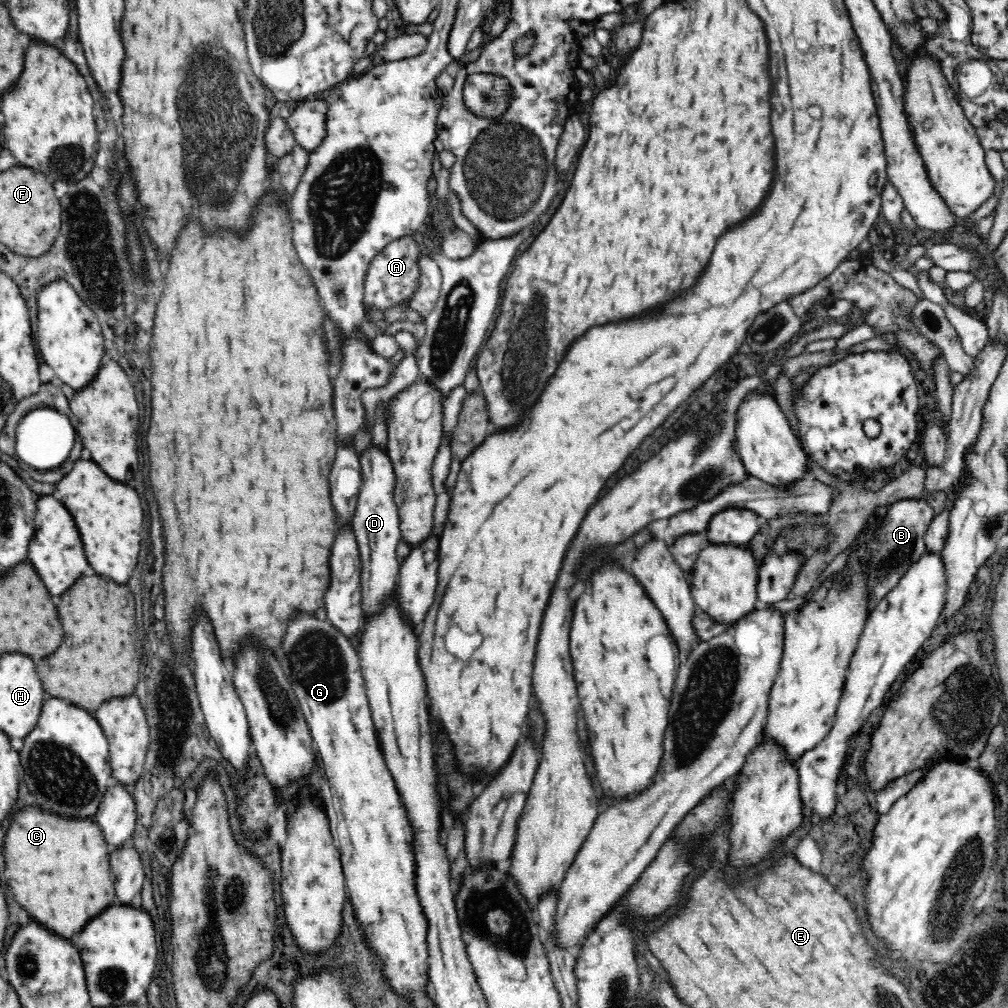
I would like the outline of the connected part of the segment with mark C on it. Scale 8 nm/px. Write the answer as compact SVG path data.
M26 806L18 810L10 822L4 858L8 870L6 878L14 892L14 900L28 910L36 922L66 939L70 940L88 920L116 902L114 876L108 864L108 844L98 824L90 818L72 820Z

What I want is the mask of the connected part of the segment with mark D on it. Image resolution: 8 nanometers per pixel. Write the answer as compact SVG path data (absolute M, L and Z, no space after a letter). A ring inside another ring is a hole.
M370 443L359 457L363 483L350 525L356 535L356 545L358 545L361 559L360 597L362 597L362 611L364 611L365 620L366 617L378 612L378 609L385 605L389 594L393 593L397 586L400 565L396 556L396 547L402 539L402 535L393 495L396 475L387 449L376 447Z

